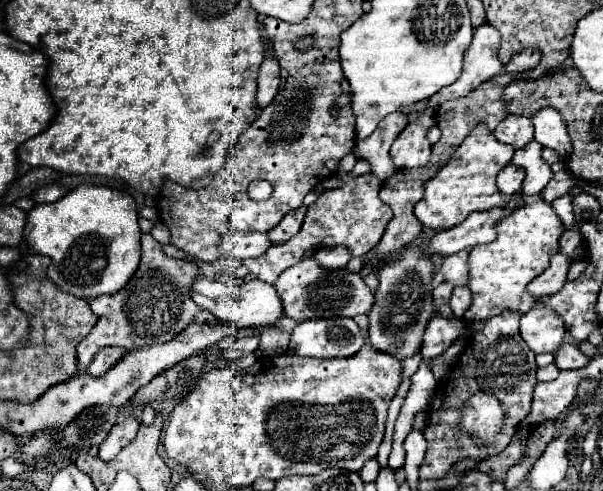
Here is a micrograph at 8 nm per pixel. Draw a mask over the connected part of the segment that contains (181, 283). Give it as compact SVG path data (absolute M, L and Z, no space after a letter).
M149 233L141 237L141 263L131 281L115 295L103 295L93 299L91 311L99 317L91 333L77 345L77 367L87 369L93 361L93 355L99 347L119 345L119 347L141 347L141 345L157 345L171 341L177 333L181 333L191 321L197 319L201 309L191 301L189 289L193 279L199 275L193 263L185 263L181 259L171 259L161 251L161 243L157 243Z

